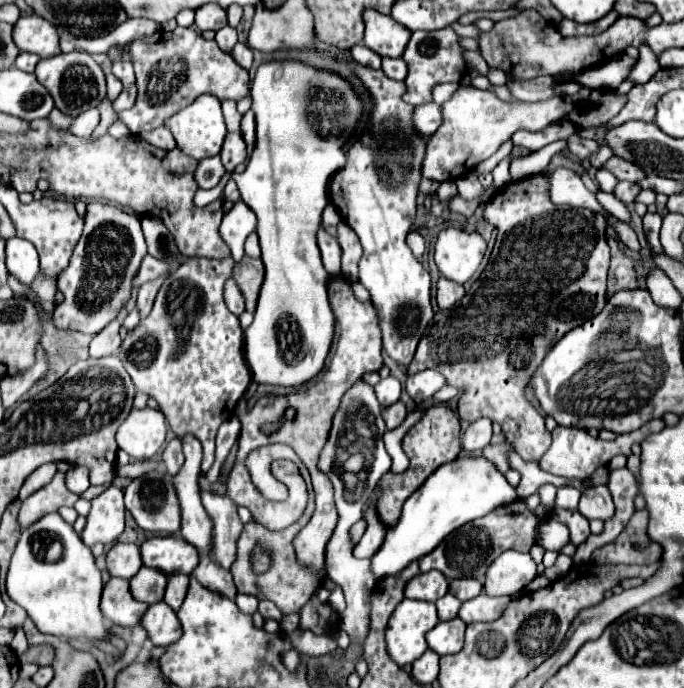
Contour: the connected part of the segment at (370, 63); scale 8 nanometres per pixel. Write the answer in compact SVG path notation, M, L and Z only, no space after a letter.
M356 44L356 46L352 46L350 52L352 52L352 56L354 56L354 60L356 60L358 64L368 66L368 68L374 68L374 70L380 68L380 60L382 60L382 58L380 58L376 52L368 50L364 44Z

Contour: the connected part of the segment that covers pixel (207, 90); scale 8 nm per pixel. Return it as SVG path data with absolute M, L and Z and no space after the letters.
M176 28L174 32L158 30L148 38L134 40L130 42L130 54L136 70L138 98L132 108L116 114L132 134L164 126L170 116L192 104L200 94L212 94L218 100L240 100L248 94L248 72L228 52L222 52L214 40L204 40L192 28Z

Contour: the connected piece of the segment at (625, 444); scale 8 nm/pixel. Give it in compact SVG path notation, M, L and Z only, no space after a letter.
M654 418L650 422L646 422L644 426L640 426L638 430L630 432L630 434L618 434L616 440L600 440L600 438L592 438L586 430L580 430L580 428L564 428L564 426L556 426L554 432L552 432L552 444L550 448L544 452L542 460L540 460L540 468L550 472L550 474L556 474L556 476L564 476L564 478L586 478L588 474L592 474L598 466L602 464L608 464L616 454L630 454L630 448L634 442L642 442L646 436L654 434L654 432L660 432L664 428L664 420L662 418Z

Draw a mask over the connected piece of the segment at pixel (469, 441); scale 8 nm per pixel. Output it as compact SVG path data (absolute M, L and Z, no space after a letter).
M480 418L466 428L466 432L462 436L462 448L468 452L482 450L484 446L490 444L490 438L492 438L492 420Z

